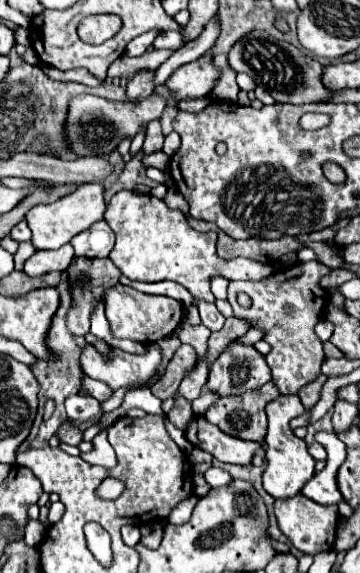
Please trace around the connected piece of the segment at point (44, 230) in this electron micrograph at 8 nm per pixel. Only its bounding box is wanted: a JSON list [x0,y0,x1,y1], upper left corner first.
[25,184,105,250]

